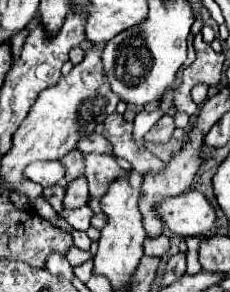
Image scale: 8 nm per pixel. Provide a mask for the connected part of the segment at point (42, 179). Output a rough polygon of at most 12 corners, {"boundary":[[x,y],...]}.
{"boundary":[[33,162],[25,176],[47,188],[63,182],[61,162]]}

